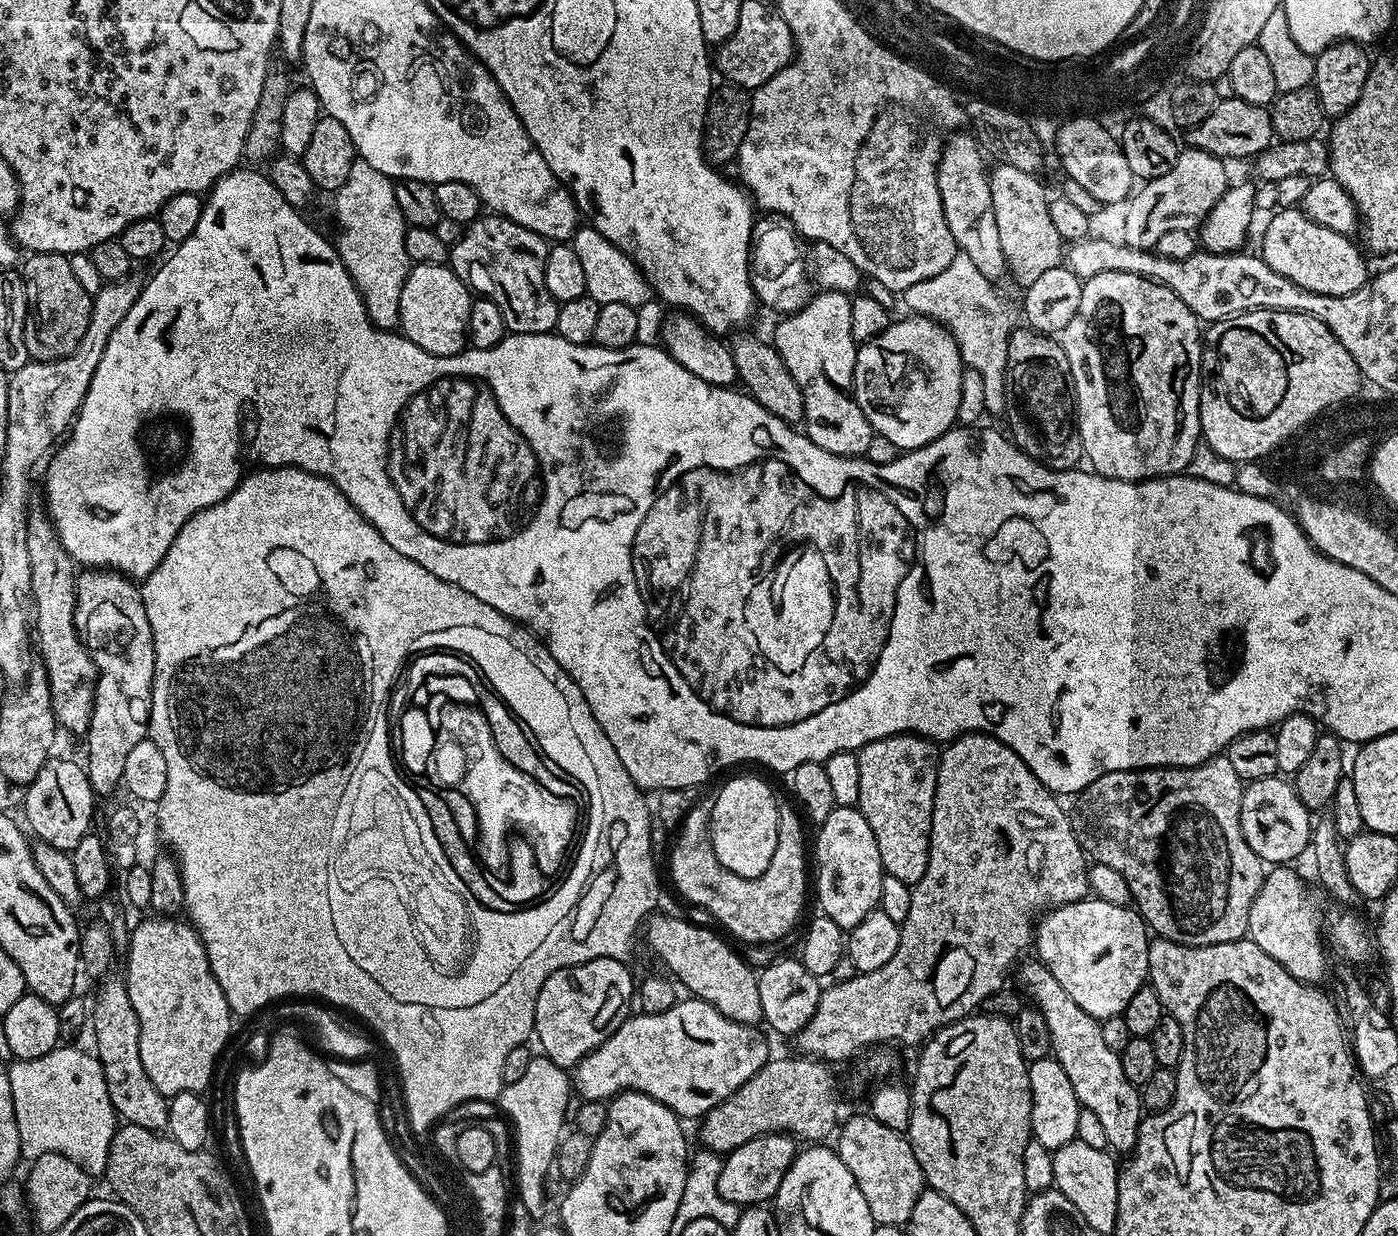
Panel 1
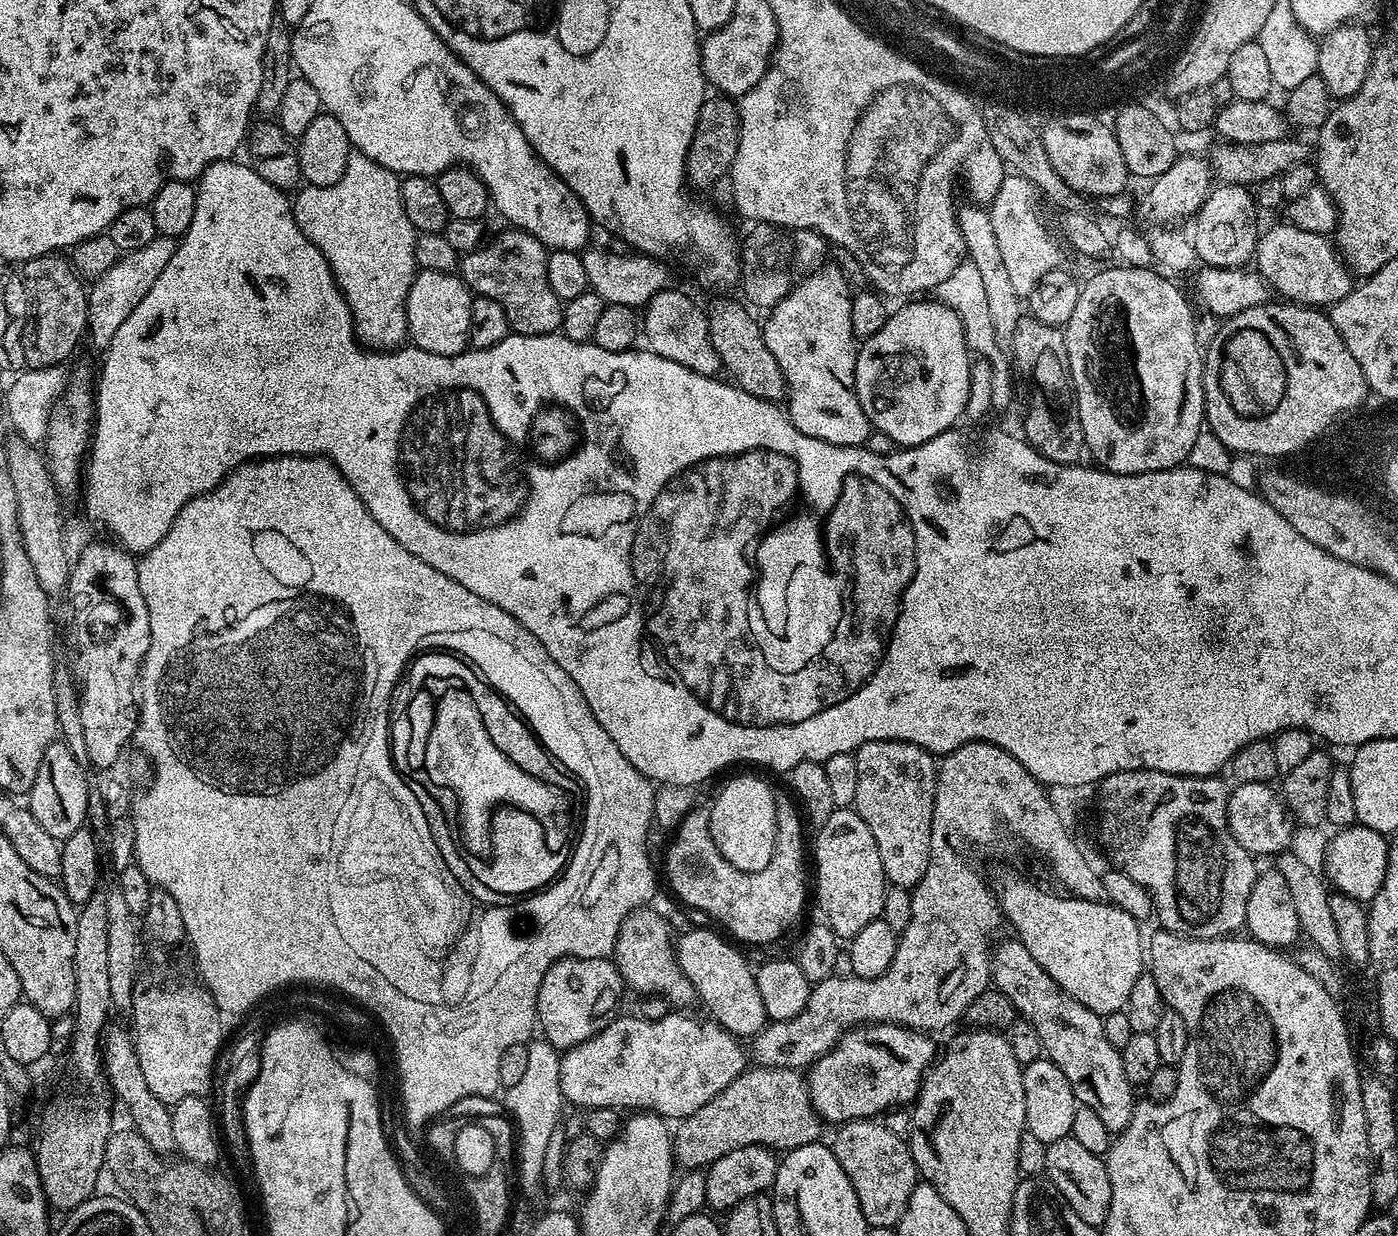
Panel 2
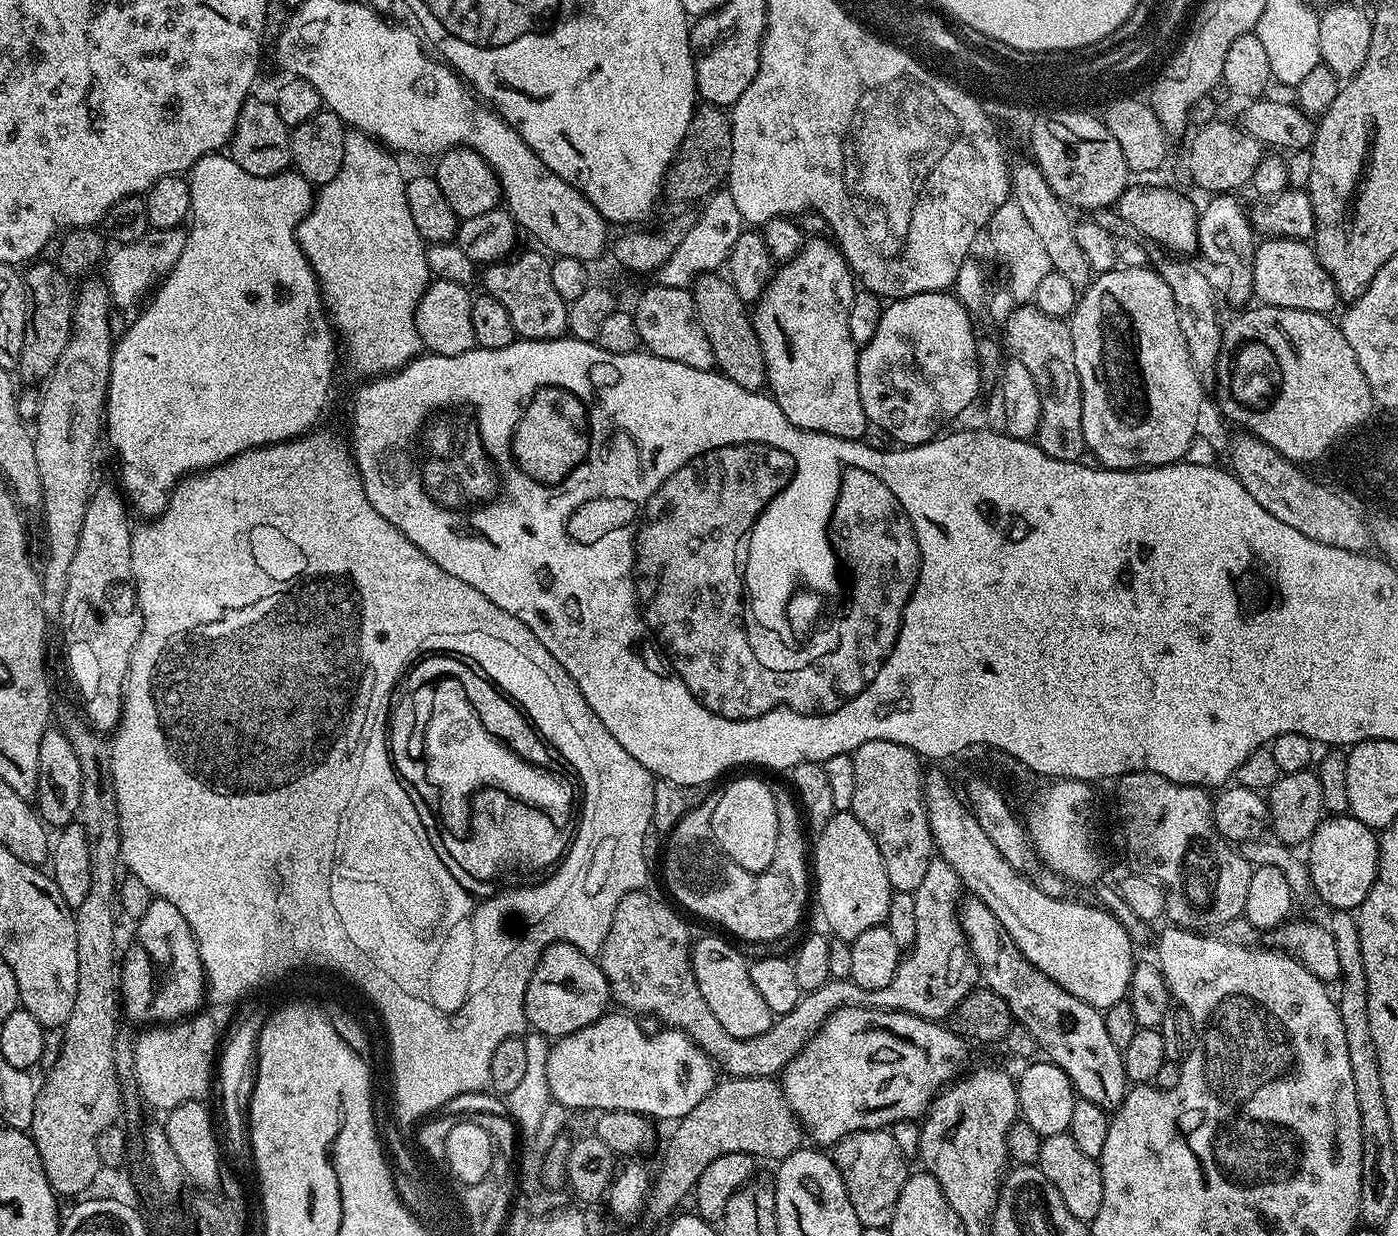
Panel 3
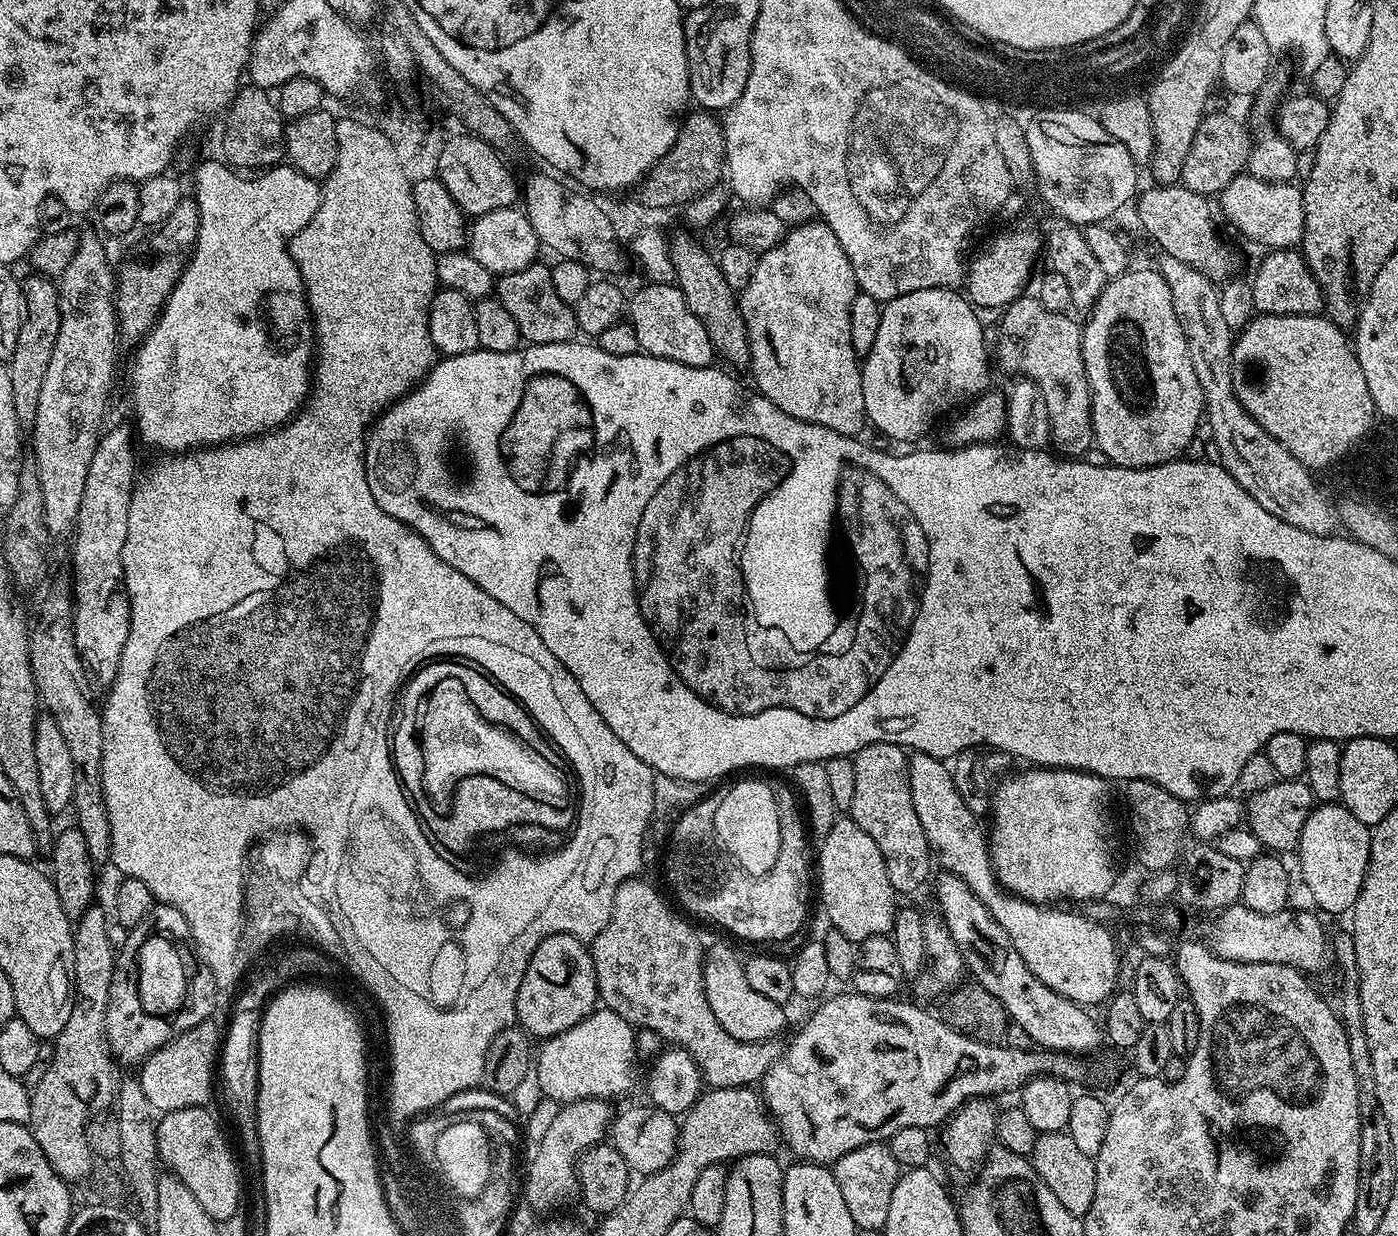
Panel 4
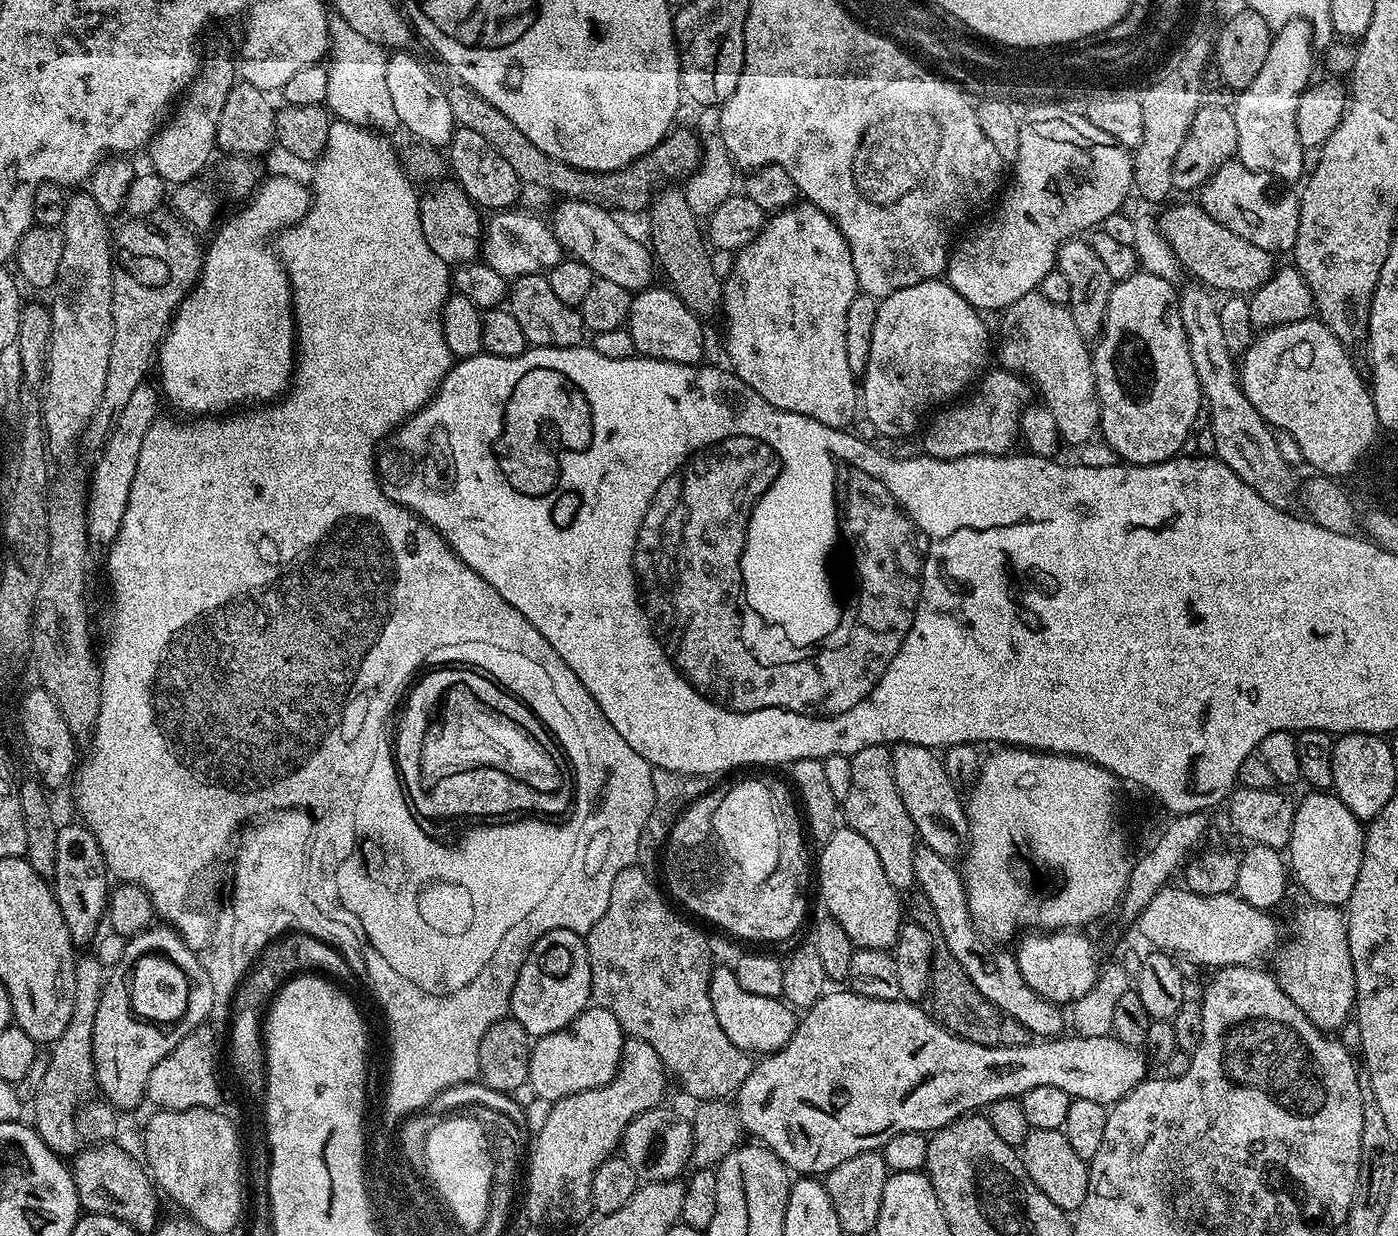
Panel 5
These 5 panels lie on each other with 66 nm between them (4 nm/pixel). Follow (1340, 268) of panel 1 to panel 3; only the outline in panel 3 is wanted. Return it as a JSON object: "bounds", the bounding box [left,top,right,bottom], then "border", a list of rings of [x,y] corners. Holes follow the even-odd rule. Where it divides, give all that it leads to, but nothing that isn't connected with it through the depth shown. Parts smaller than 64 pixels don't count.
{"bounds":[1254,236,1338,313],"border":[[[1274,236],[1264,238],[1256,245],[1254,258],[1255,299],[1261,305],[1269,304],[1286,310],[1331,313],[1338,301],[1336,284],[1316,256],[1315,247],[1306,240],[1291,240]]]}

